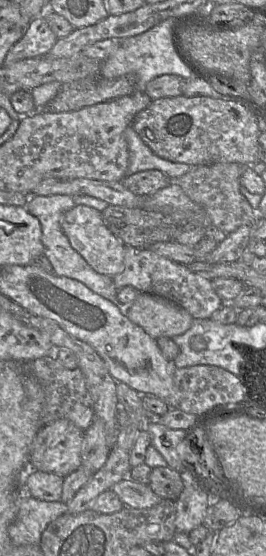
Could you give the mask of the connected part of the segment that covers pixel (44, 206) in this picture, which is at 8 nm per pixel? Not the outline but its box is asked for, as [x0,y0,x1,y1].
[24,195,125,315]

